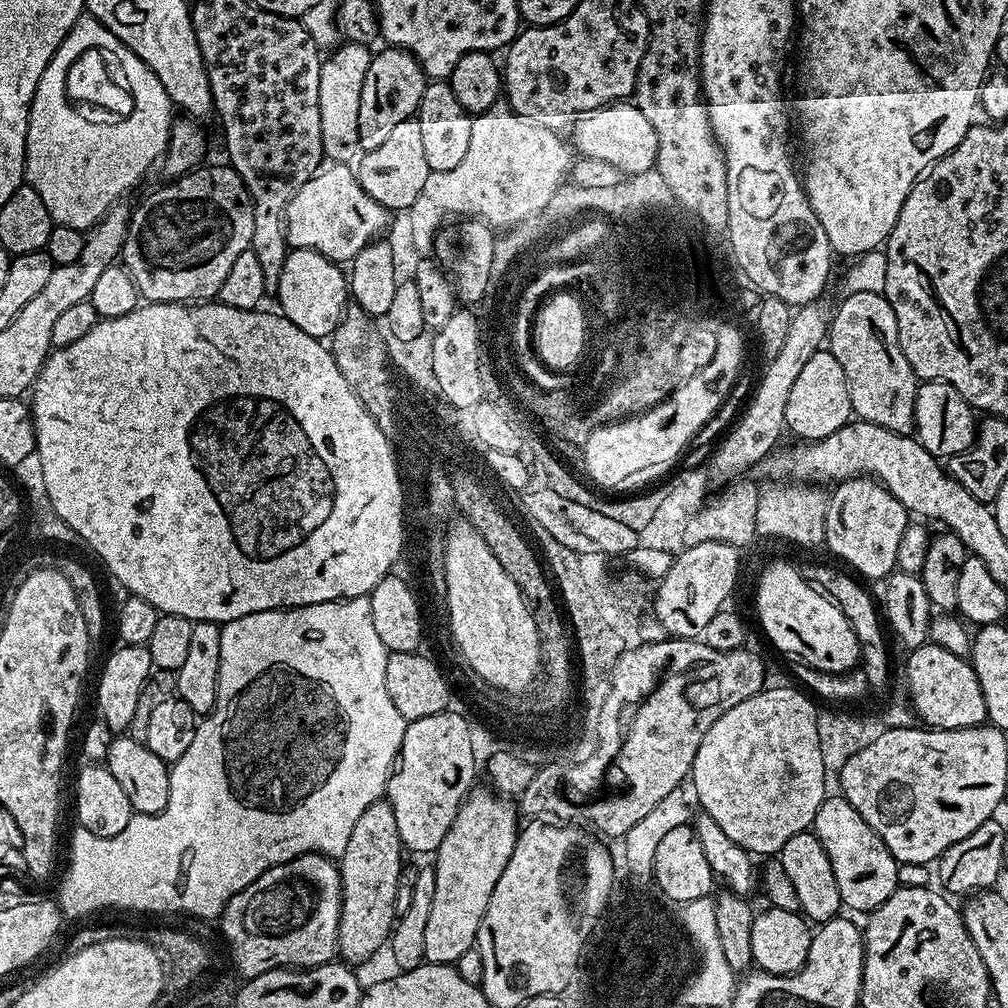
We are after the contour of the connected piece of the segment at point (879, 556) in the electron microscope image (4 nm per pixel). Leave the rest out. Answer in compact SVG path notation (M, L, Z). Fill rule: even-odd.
M866 475L852 476L849 480L841 480L835 485L836 488L827 497L824 509L826 518L824 519L824 544L840 560L845 560L849 564L847 567L853 573L861 577L869 576L877 582L883 581L892 575L896 568L898 558L898 542L902 542L902 534L910 523L910 513L908 509L886 490L883 484L877 482L873 477Z

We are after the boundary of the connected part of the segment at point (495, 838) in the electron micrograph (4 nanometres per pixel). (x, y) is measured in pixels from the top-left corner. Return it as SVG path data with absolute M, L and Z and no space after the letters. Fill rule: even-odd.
M473 787L458 810L450 830L446 830L446 838L436 847L434 853L434 903L430 906L430 922L426 922L426 950L424 959L430 964L456 965L458 958L466 954L466 950L476 947L476 935L482 926L482 918L486 914L486 906L490 906L490 894L494 894L494 886L498 886L498 878L502 878L502 870L506 870L506 862L514 854L516 837L522 827L518 808L509 797L501 796L491 787Z

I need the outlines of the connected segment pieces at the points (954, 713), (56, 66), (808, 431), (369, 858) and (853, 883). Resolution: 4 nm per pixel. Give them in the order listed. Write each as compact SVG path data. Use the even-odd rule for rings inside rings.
M931 642L911 649L907 656L906 671L913 710L929 729L979 728L988 720L982 686L965 657L950 654L950 650L942 650L942 646Z
M85 14L72 27L70 34L66 34L54 58L50 58L46 70L42 70L42 78L34 90L34 98L28 111L28 149L24 152L27 183L38 190L38 198L46 202L46 210L56 224L91 230L108 213L109 208L124 198L151 170L152 163L156 159L157 163L167 153L173 119L174 105L166 90L162 90L158 74L154 74L154 70L150 70L150 66L146 66L146 62L142 62L142 58L130 51L117 36L110 34L106 26L99 24L93 16ZM106 44L110 44L108 48L120 56L124 72L128 72L132 78L132 92L138 96L138 102L132 102L136 104L132 118L124 124L108 128L82 122L80 104L97 104L101 110L107 110L102 119L98 120L98 124L104 124L108 122L108 116L124 116L114 110L126 112L130 108L130 100L108 80L104 66L94 52L82 56L70 72L68 86L74 94L74 98L70 98L72 104L52 104L52 74L64 76L68 56L78 56L88 46Z
M831 350L815 352L802 366L802 374L794 381L790 390L790 398L786 398L785 429L796 436L801 436L801 441L811 442L825 440L834 434L844 424L853 419L854 413L850 406L850 390L846 390L846 374L842 374L842 366L838 366L838 358L834 358Z
M387 799L375 800L358 817L346 850L338 857L343 904L339 922L339 955L350 964L359 964L384 946L391 937L398 915L396 898L402 882L402 845L398 821Z
M829 795L822 806L818 806L812 828L826 850L826 858L830 858L841 905L845 909L853 908L856 912L867 914L882 906L882 902L896 892L902 880L897 868L898 861L890 854L882 838L868 825L866 818L862 818L862 814L858 814L858 810L854 810L843 795L835 795Z

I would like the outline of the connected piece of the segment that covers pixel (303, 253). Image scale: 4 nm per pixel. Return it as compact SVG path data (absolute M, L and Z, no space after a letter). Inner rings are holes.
M292 248L282 266L275 299L280 299L279 311L298 326L302 334L310 334L318 341L331 337L350 303L350 280L337 261L318 254L312 248Z

